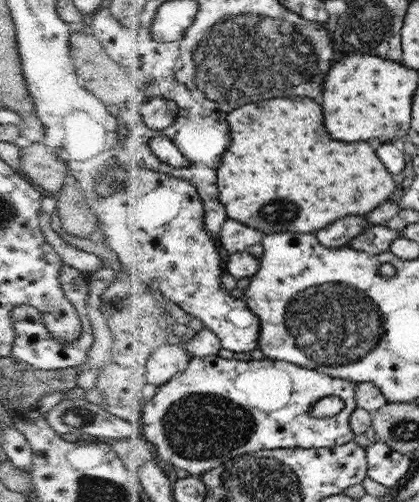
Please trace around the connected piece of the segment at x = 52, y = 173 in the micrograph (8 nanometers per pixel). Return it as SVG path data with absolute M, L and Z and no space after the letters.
M32 142L20 151L20 171L40 190L55 194L68 179L66 163L52 153L43 142Z

